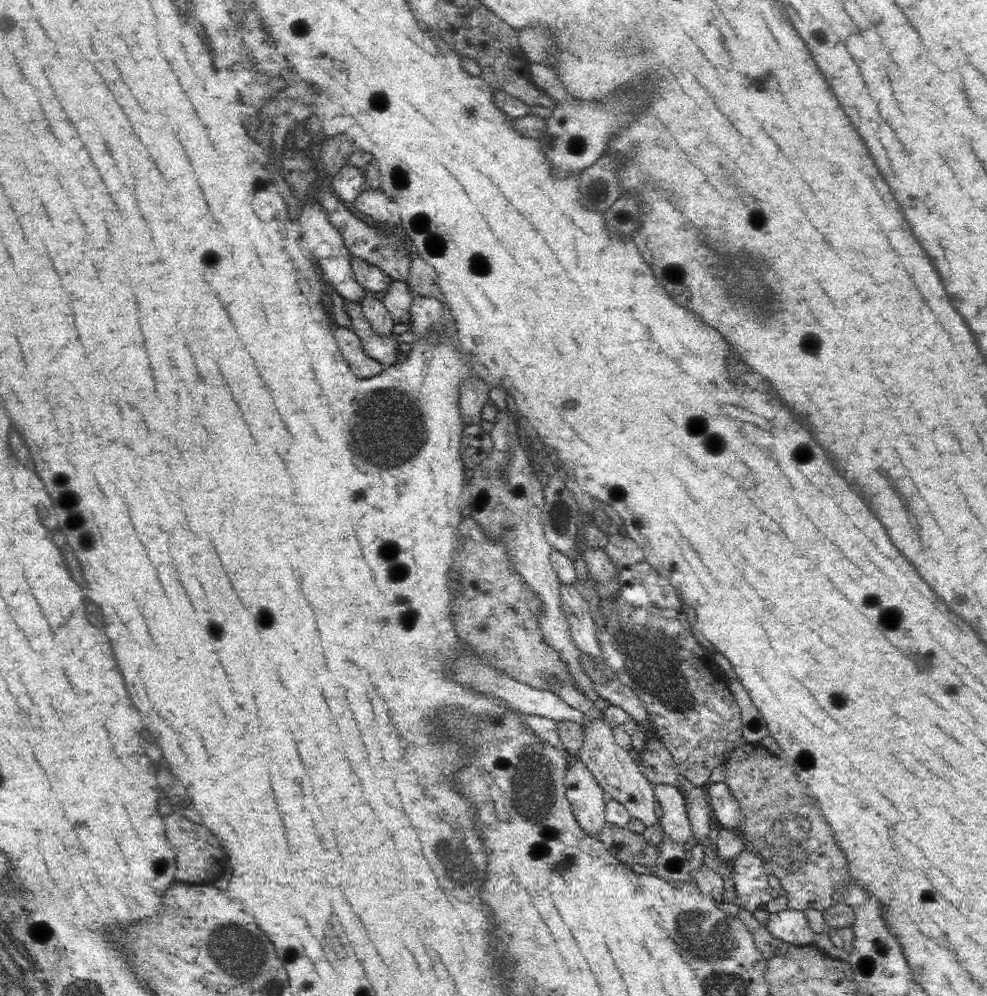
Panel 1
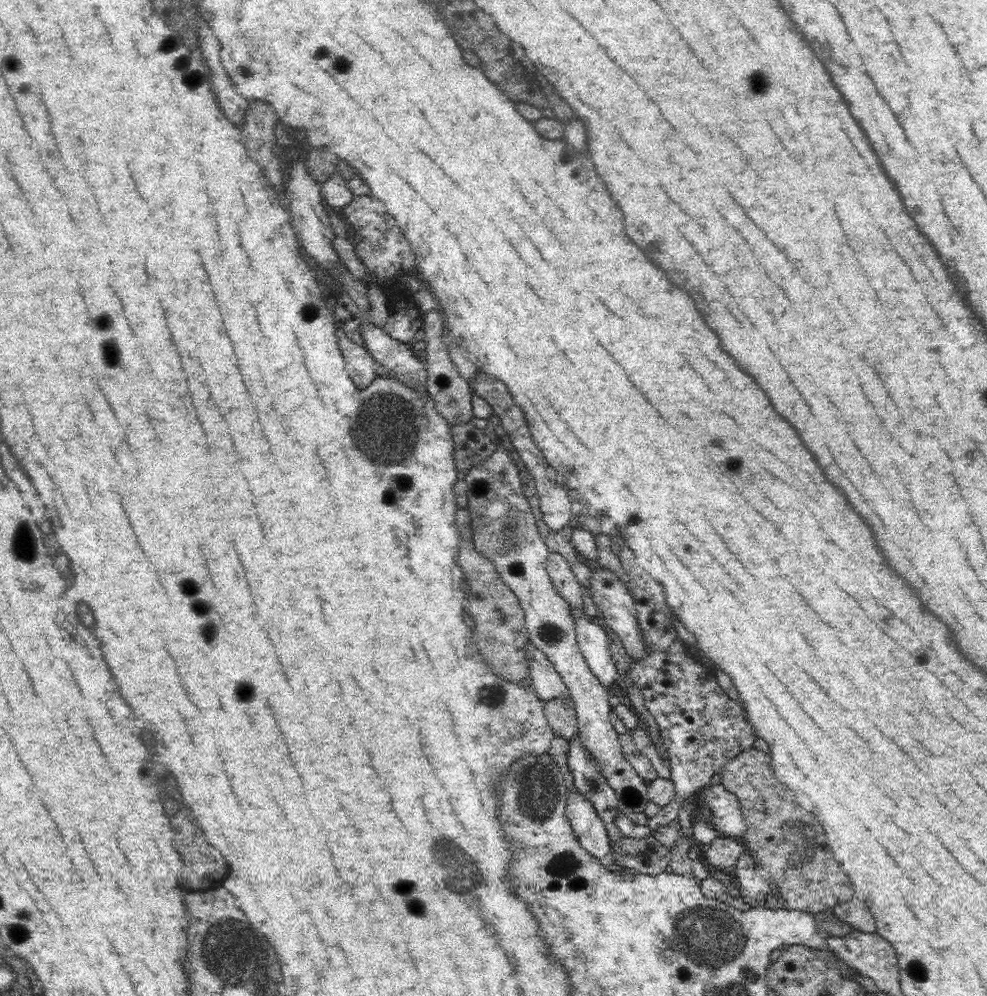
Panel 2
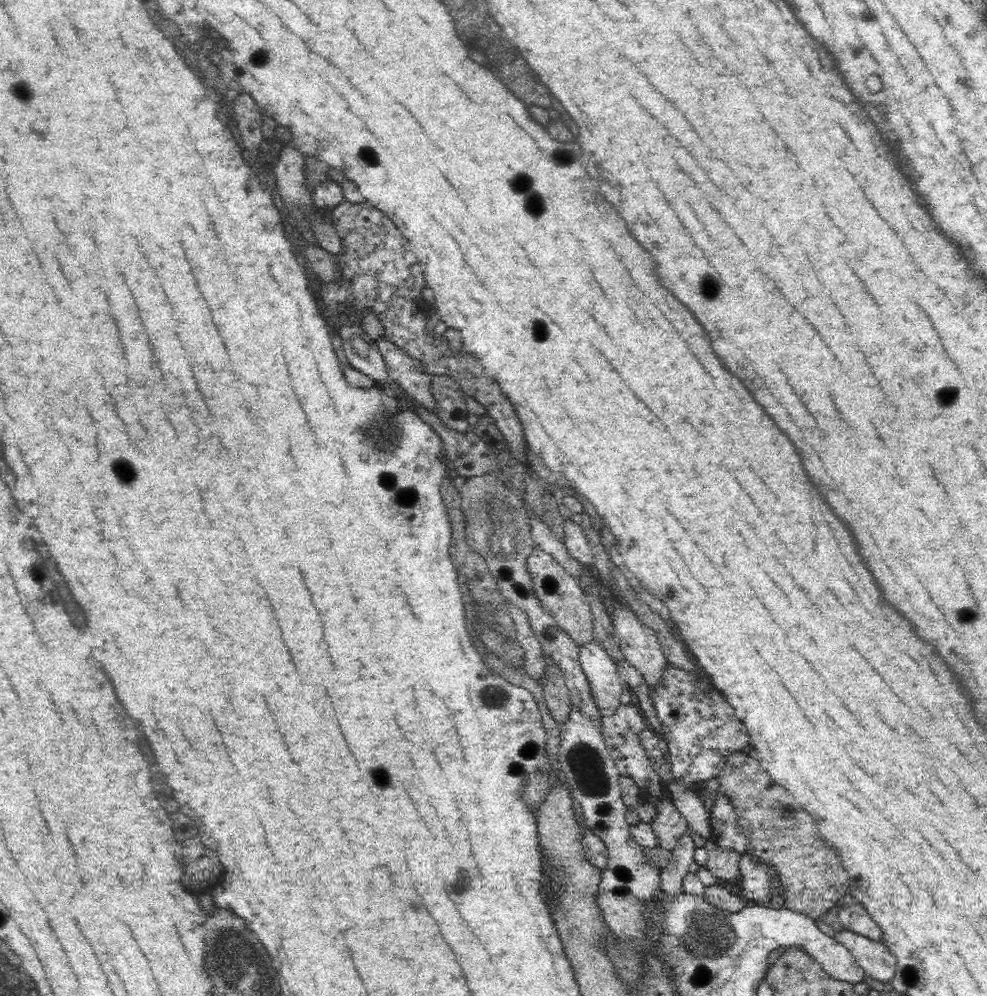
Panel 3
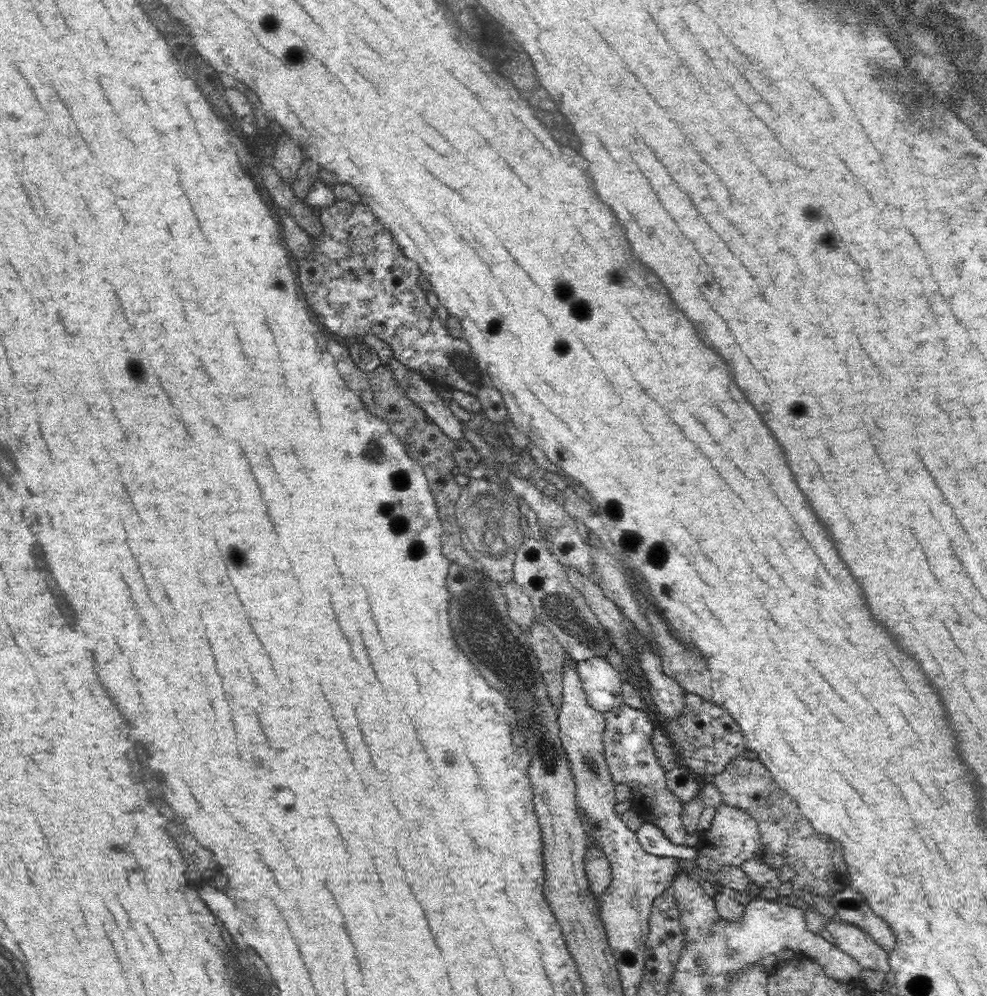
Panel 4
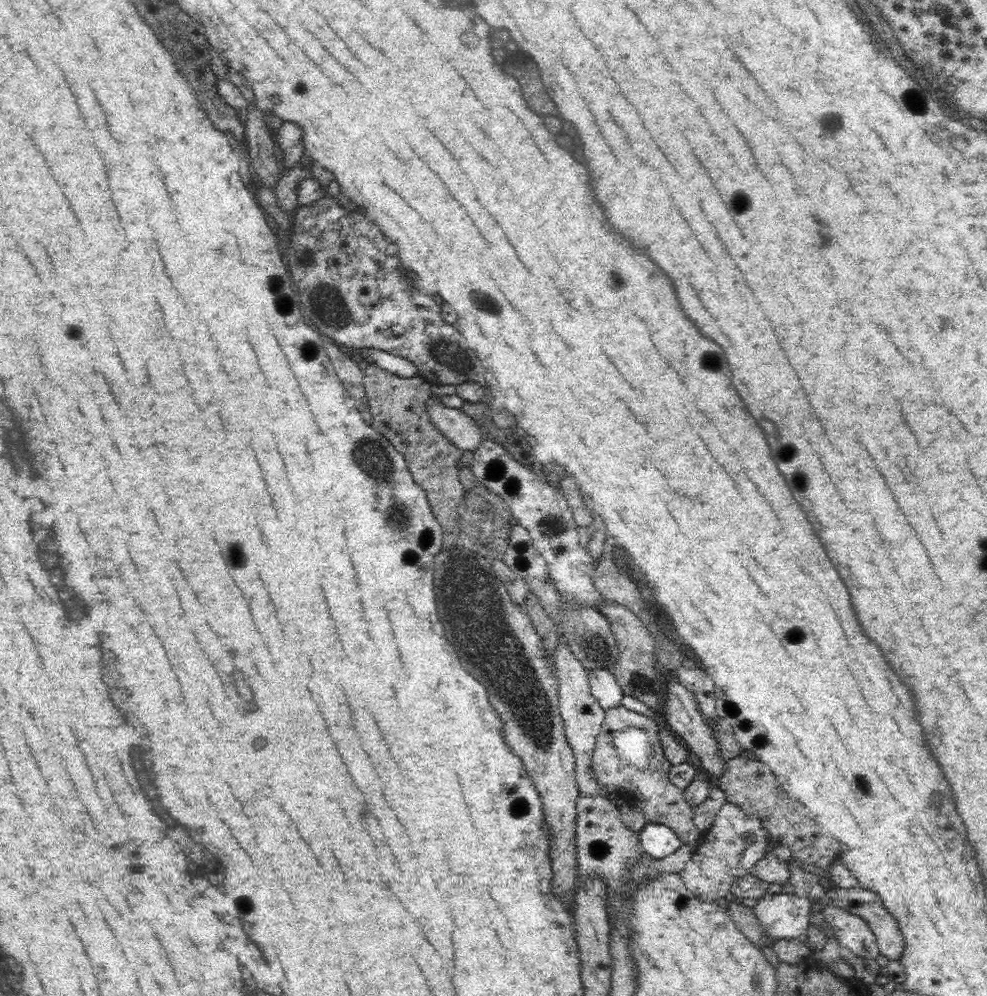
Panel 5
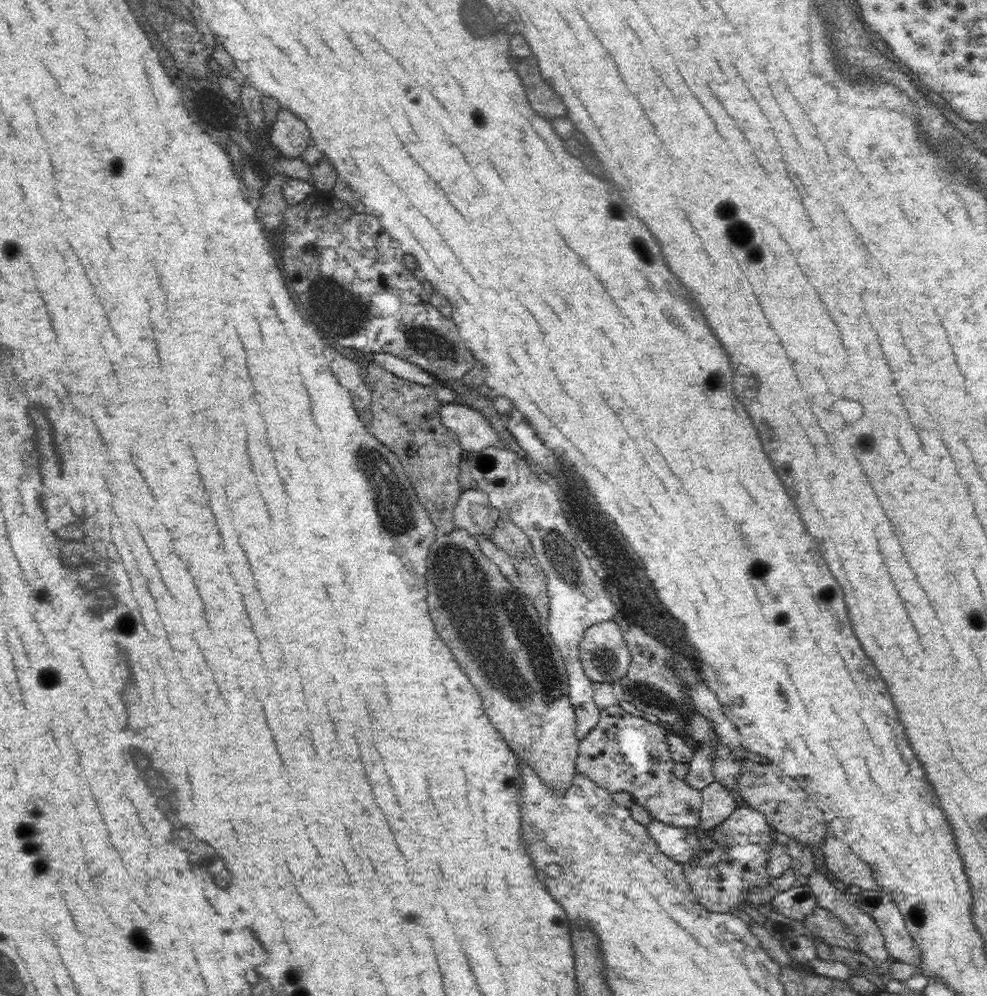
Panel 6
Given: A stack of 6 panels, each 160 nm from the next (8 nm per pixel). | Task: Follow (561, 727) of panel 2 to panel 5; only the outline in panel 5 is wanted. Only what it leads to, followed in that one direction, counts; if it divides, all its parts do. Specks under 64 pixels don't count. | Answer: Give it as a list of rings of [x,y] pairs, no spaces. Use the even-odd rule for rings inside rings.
[[[528,592],[524,609],[529,613],[532,625],[542,639],[542,647],[546,649],[546,655],[552,658],[557,648],[557,630],[548,613],[538,603],[536,593]]]

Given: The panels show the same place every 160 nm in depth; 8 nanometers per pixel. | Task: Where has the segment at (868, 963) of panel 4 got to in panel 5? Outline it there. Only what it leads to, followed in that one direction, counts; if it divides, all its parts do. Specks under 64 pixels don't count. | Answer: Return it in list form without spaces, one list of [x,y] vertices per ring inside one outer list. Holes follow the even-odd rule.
[[[826,896],[818,901],[823,906],[823,917],[826,923],[834,929],[834,936],[840,948],[846,947],[862,958],[876,959],[881,955],[875,934],[866,920],[842,908],[828,905]]]

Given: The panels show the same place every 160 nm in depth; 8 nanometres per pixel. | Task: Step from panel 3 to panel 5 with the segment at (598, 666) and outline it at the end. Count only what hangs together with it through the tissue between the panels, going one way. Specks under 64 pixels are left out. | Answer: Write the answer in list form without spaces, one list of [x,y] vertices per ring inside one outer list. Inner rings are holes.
[[[594,668],[587,671],[591,694],[606,712],[621,705],[624,692],[614,672],[606,668]]]

